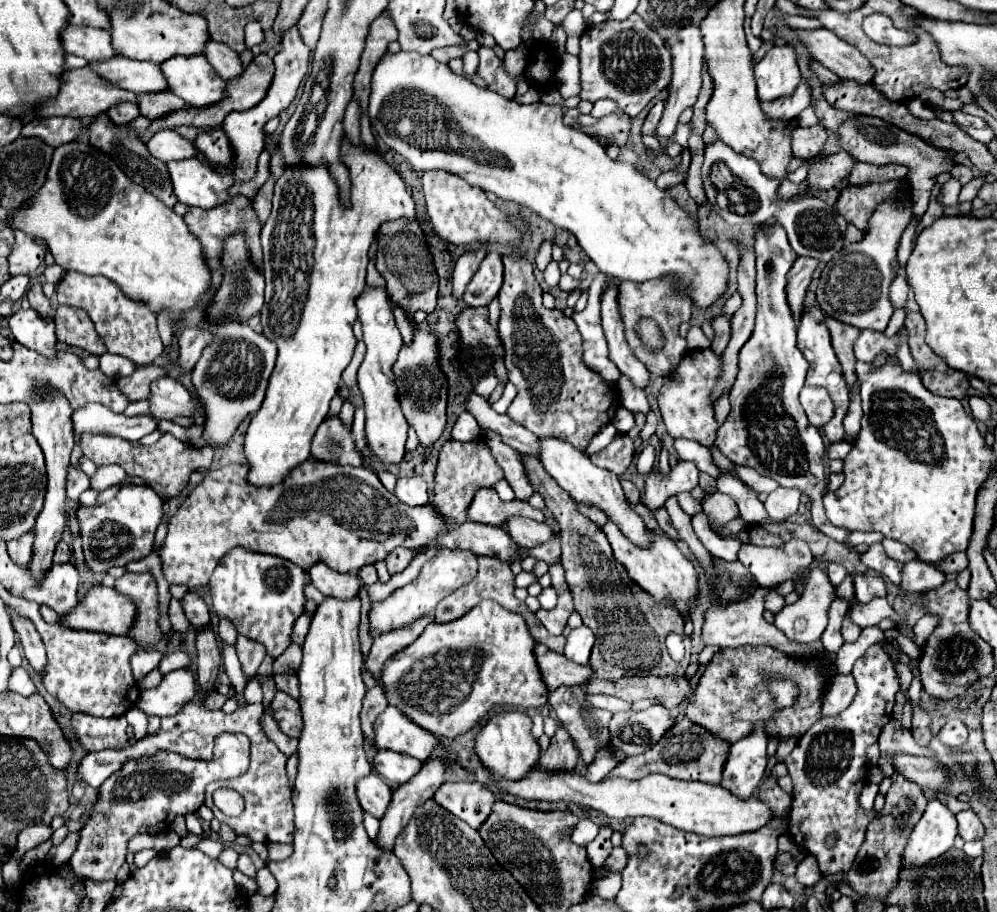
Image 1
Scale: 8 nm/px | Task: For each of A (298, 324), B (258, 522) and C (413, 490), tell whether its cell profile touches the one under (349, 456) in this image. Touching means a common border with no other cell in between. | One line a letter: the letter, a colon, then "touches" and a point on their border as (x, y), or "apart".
A: touches (313, 437)
B: touches (335, 463)
C: apart

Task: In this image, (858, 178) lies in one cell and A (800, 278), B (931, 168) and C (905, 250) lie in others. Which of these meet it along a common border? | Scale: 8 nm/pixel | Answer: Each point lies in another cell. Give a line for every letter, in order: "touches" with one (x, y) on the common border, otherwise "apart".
A: apart
B: touches (885, 165)
C: apart

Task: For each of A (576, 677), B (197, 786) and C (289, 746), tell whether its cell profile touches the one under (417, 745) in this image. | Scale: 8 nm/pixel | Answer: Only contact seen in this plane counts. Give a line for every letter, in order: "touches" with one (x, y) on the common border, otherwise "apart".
A: apart
B: apart
C: apart

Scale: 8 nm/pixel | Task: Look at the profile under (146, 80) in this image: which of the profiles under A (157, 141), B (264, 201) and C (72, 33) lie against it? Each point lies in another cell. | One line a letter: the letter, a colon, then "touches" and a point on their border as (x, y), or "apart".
A: apart
B: apart
C: touches (103, 61)

